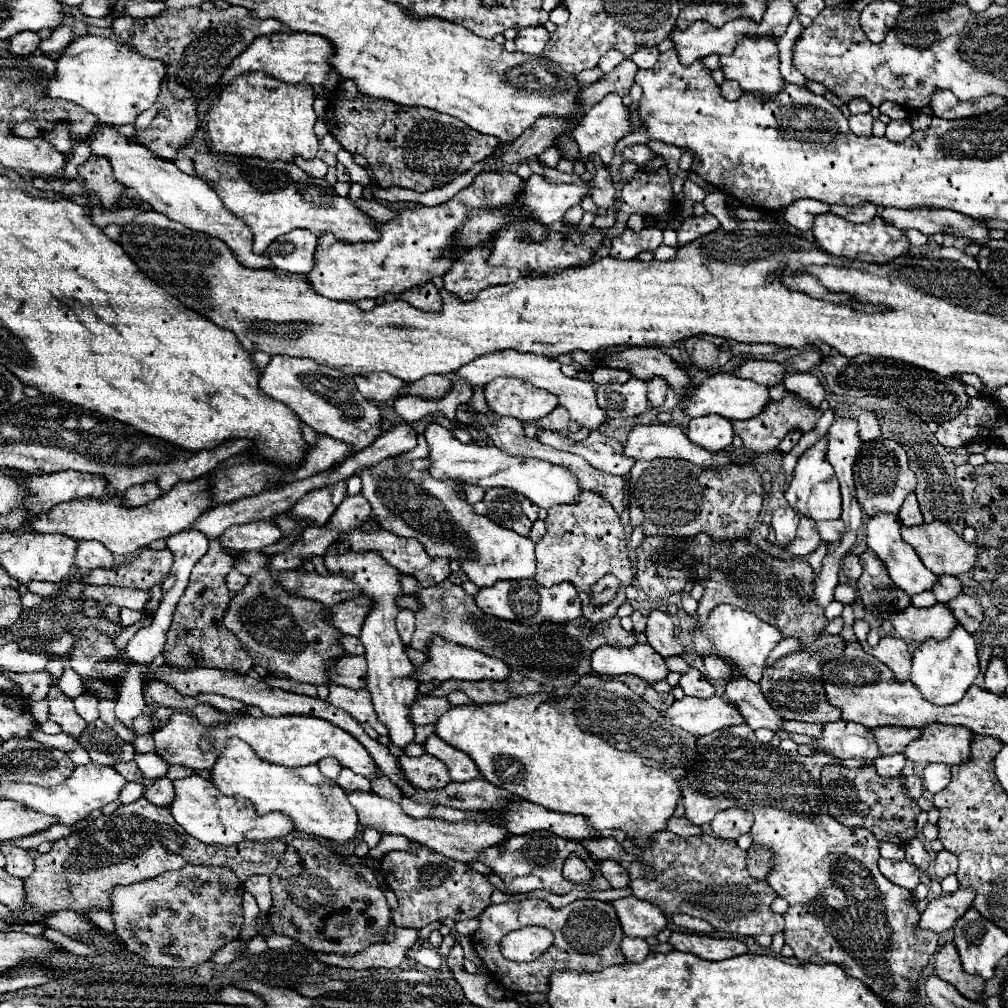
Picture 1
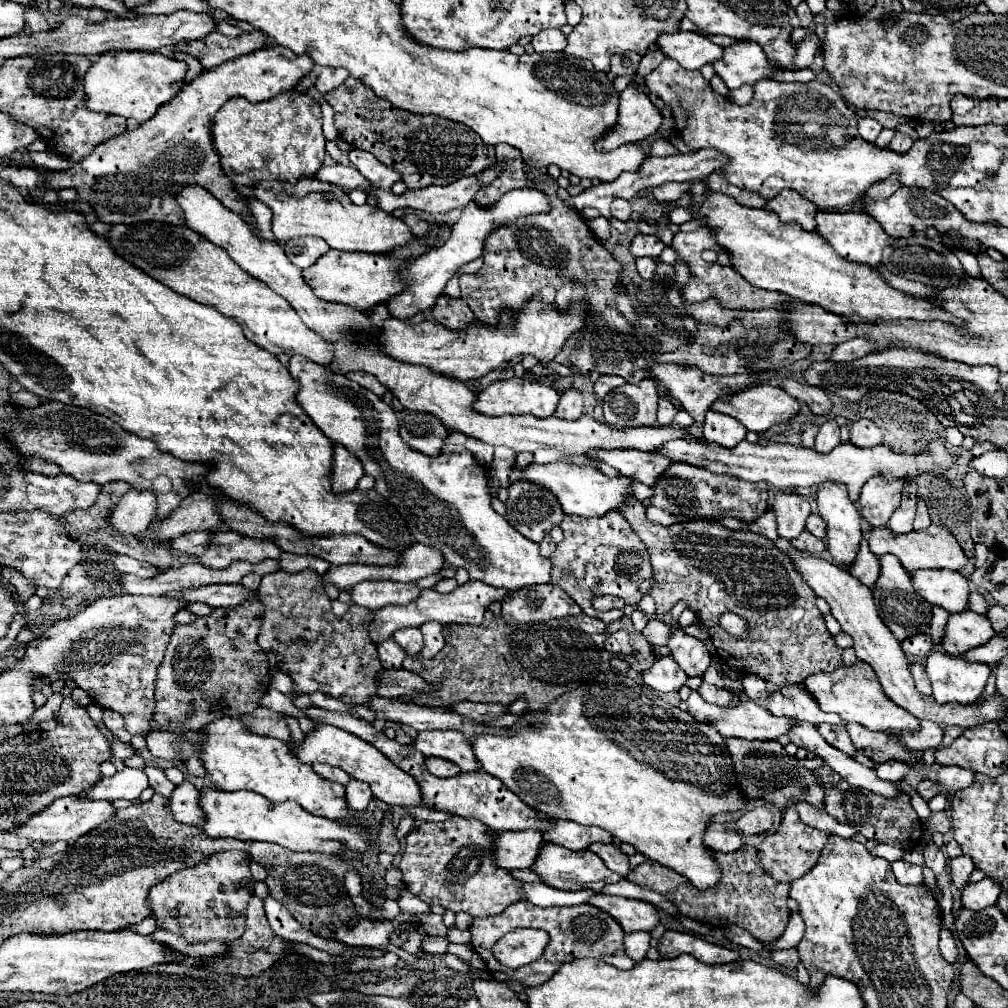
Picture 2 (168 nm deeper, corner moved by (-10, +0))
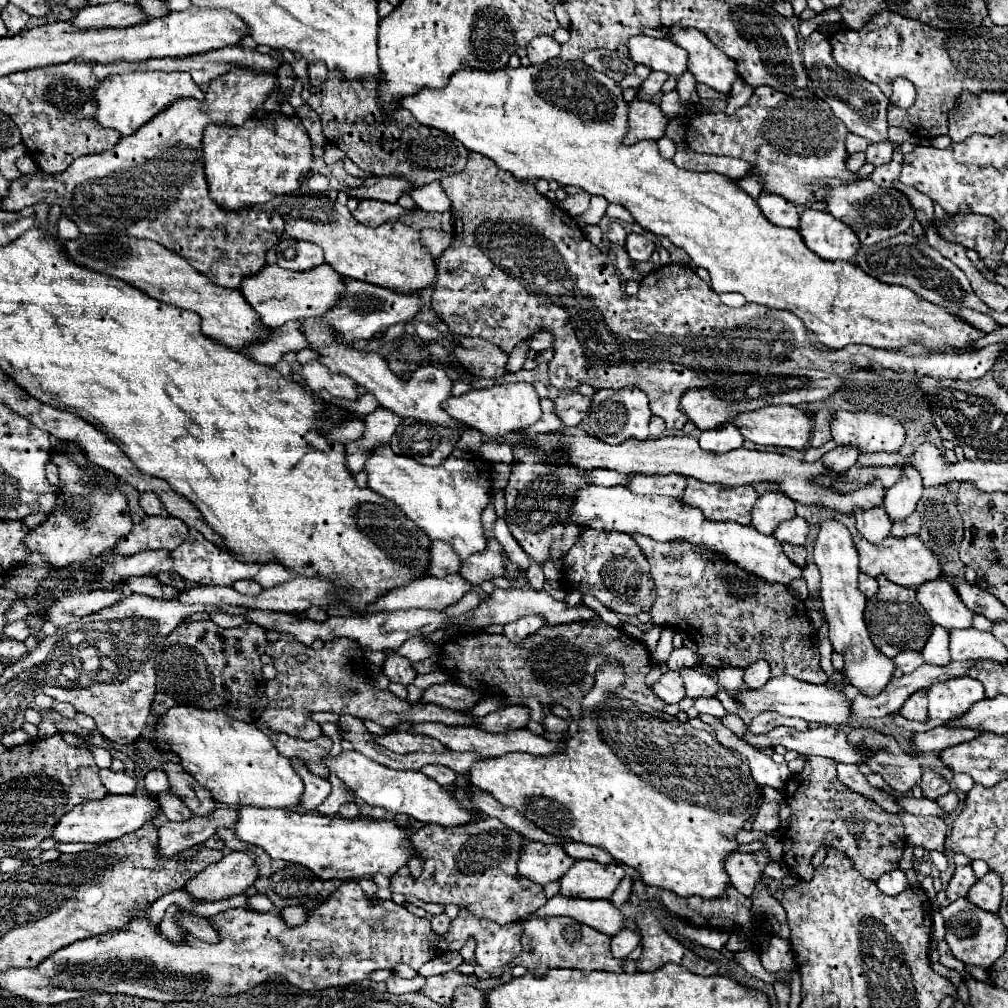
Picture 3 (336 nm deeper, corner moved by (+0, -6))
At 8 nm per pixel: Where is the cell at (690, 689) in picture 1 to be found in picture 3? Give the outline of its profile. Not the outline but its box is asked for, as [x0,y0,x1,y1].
[694,698,728,718]

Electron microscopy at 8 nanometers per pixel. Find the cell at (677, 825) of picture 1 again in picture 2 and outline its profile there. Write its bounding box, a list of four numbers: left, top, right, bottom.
[704,822,742,852]

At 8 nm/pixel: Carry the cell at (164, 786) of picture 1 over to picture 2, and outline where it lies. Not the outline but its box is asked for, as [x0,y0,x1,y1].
[170,782,204,826]

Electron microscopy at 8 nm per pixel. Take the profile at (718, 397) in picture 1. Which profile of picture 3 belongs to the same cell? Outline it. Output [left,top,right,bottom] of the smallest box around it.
[734,406,812,450]

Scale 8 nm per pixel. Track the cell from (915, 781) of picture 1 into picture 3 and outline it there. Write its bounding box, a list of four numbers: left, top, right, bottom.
[922,770,952,800]

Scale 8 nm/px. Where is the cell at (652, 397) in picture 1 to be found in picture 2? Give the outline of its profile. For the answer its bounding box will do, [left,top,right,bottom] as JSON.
[658,396,678,426]

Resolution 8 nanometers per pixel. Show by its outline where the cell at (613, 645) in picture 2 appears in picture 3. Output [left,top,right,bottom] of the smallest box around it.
[470,664,762,898]

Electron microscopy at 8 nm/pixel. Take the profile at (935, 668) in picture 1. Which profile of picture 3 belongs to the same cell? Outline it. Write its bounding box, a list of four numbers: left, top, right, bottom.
[928,676,984,728]

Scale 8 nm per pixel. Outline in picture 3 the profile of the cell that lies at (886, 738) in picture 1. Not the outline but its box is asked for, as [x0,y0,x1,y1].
[912,726,982,752]

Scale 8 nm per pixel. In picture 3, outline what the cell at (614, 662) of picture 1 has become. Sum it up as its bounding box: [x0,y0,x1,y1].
[652,672,684,704]

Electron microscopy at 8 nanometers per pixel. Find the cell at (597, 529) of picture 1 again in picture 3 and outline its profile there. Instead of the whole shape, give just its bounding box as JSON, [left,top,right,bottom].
[560,526,656,616]

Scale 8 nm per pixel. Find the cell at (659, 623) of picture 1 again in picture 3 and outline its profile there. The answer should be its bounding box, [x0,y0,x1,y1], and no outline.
[680,668,718,700]

